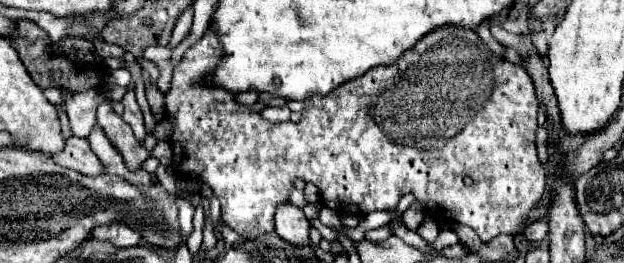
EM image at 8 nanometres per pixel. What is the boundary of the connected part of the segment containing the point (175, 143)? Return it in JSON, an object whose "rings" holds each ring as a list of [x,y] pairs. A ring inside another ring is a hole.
{"rings":[[[459,25],[437,27],[431,33],[427,33],[425,37],[421,37],[415,43],[415,47],[407,49],[393,65],[373,67],[365,75],[355,77],[355,79],[339,85],[335,91],[331,91],[327,95],[309,95],[305,99],[305,109],[303,109],[303,117],[299,123],[263,121],[263,117],[259,113],[249,113],[249,109],[245,105],[239,105],[233,95],[227,95],[227,91],[215,91],[209,87],[195,87],[195,75],[203,75],[203,71],[211,71],[211,67],[215,67],[215,59],[219,59],[219,43],[215,43],[215,35],[211,35],[211,31],[205,31],[203,39],[199,43],[195,43],[191,49],[187,49],[183,59],[173,69],[171,89],[165,93],[165,113],[167,113],[167,117],[171,117],[171,121],[175,125],[173,135],[171,135],[173,167],[181,175],[199,175],[211,187],[211,191],[219,197],[221,217],[223,217],[225,225],[229,225],[233,231],[237,231],[239,235],[243,235],[247,239],[259,237],[259,235],[275,229],[275,225],[273,225],[275,207],[279,203],[289,201],[289,193],[291,193],[293,181],[297,177],[301,177],[307,183],[317,185],[321,191],[323,205],[333,209],[335,213],[339,213],[343,217],[345,215],[363,217],[371,211],[395,209],[395,205],[399,203],[399,199],[405,193],[413,193],[421,205],[425,205],[429,211],[433,211],[433,215],[437,215],[437,219],[449,221],[449,223],[469,225],[471,229],[475,229],[475,233],[481,237],[481,241],[491,241],[493,237],[497,237],[501,233],[517,235],[519,231],[523,231],[523,227],[529,223],[529,213],[533,209],[537,209],[539,201],[543,199],[547,171],[545,171],[545,165],[537,157],[535,131],[537,131],[539,103],[535,99],[535,87],[531,83],[531,77],[527,75],[527,71],[521,65],[513,65],[513,63],[493,55],[493,51],[481,41],[481,37],[473,29],[459,27]]]}

